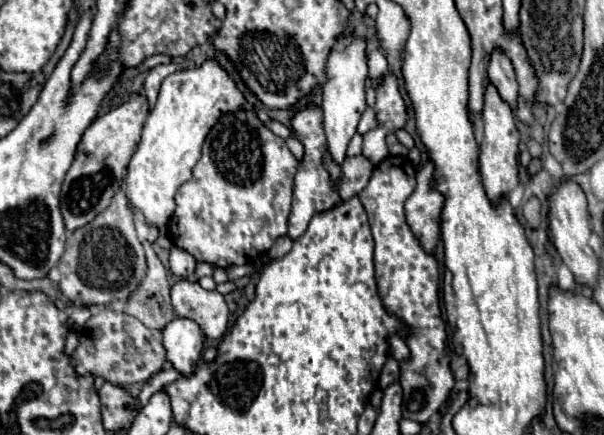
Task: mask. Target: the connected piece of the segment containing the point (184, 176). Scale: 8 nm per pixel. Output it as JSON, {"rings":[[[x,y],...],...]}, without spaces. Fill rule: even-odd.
{"rings":[[[206,61],[198,69],[176,71],[164,79],[158,101],[150,111],[142,139],[128,163],[126,199],[128,205],[144,215],[148,225],[164,229],[176,207],[174,195],[178,187],[192,179],[192,167],[200,159],[200,147],[210,127],[220,119],[222,111],[248,107],[242,93],[216,61]]]}

